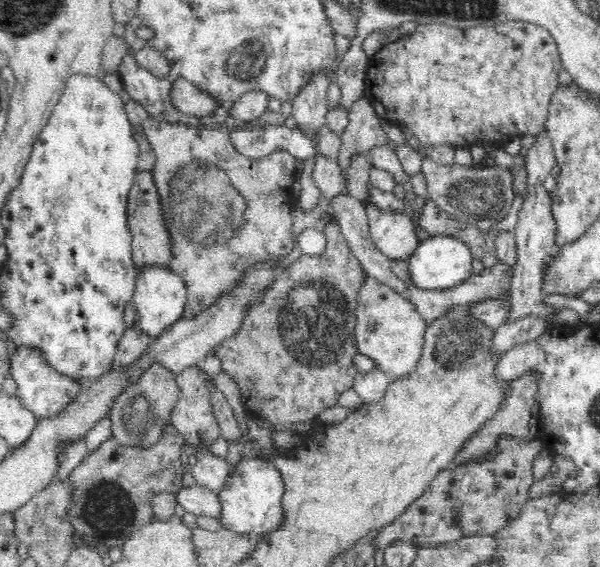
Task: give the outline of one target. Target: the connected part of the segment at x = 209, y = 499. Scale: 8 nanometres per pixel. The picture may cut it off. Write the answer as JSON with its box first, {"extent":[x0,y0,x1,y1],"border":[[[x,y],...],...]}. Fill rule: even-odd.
{"extent":[177,483,222,518],"border":[[[194,483],[188,487],[182,487],[178,490],[177,503],[184,508],[186,512],[195,514],[195,516],[212,516],[220,518],[222,506],[217,492],[213,492],[206,486]]]}

